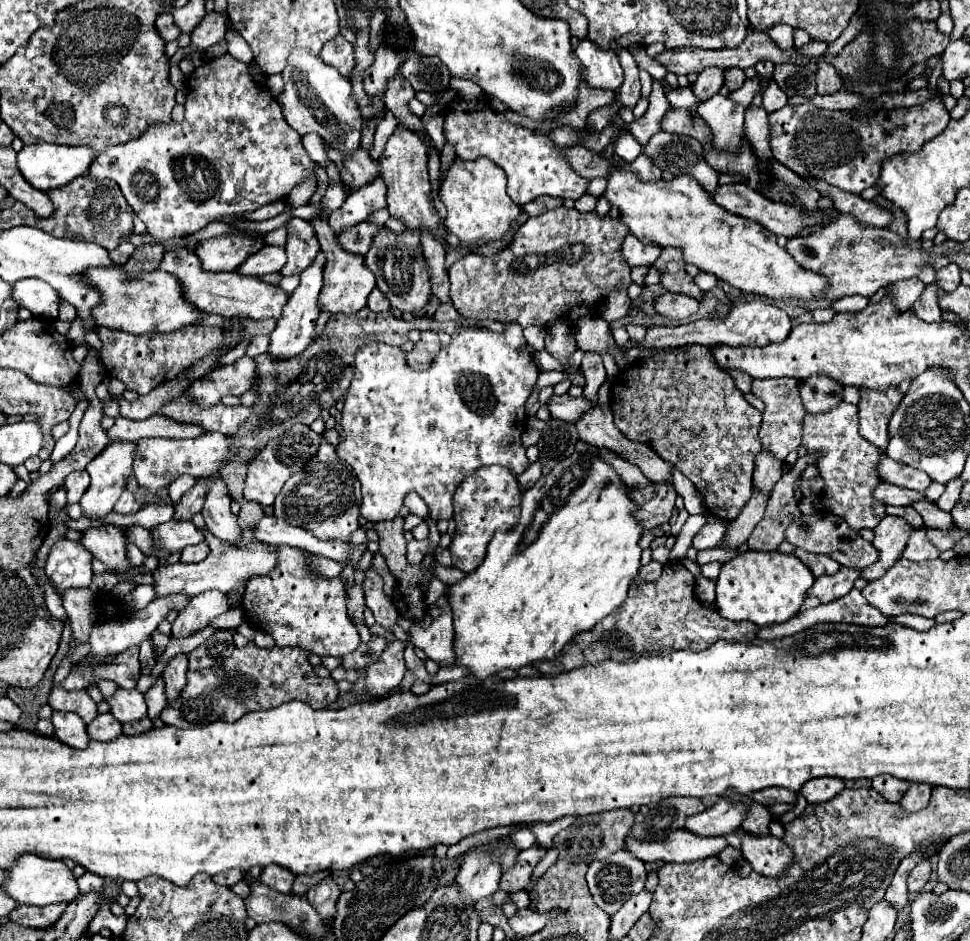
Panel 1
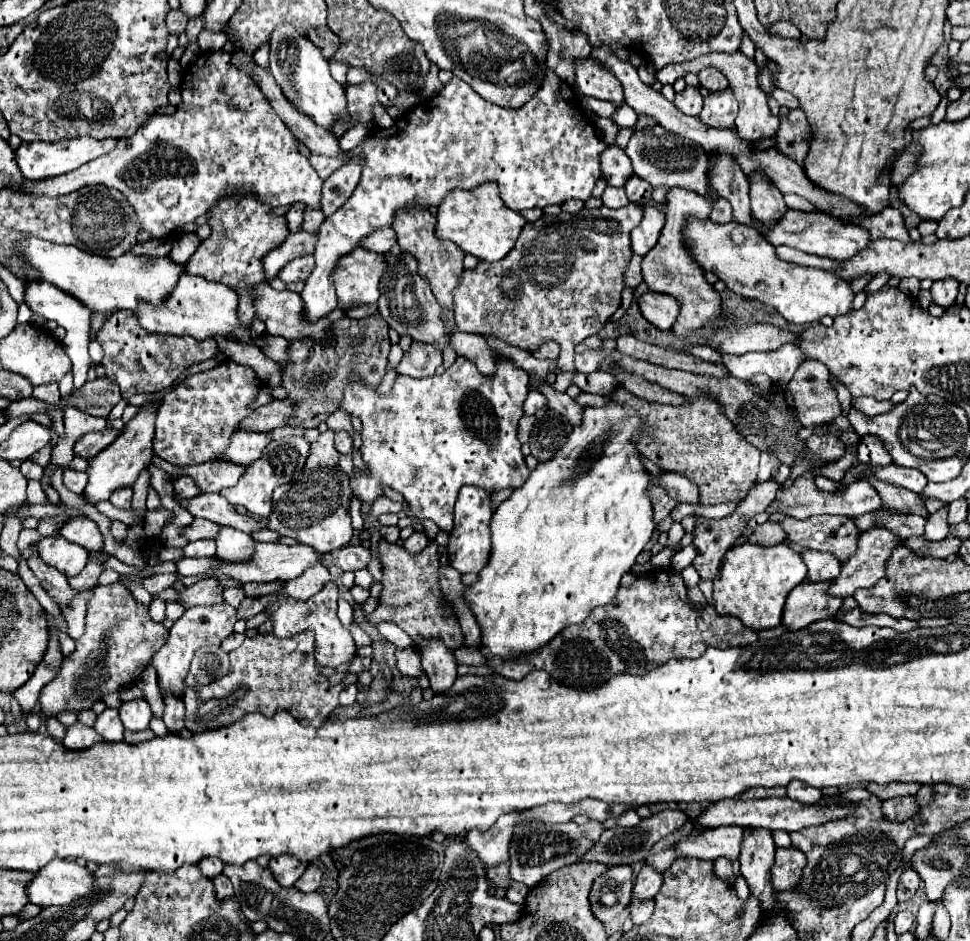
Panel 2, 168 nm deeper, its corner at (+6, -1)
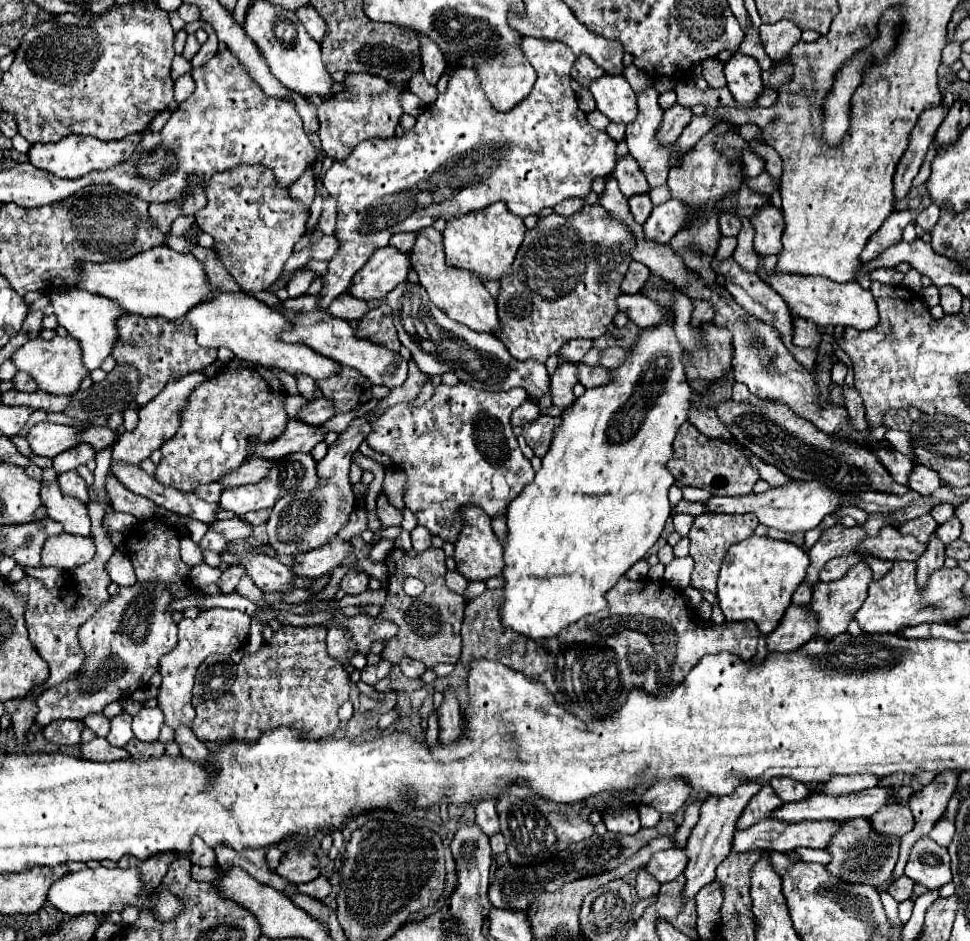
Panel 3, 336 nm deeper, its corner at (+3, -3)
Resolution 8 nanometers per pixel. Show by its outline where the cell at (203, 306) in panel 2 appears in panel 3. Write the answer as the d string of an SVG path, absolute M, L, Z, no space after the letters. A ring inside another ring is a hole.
M239 291L239 293L217 293L213 301L205 301L205 305L195 305L185 317L179 317L177 321L171 321L173 325L189 325L197 331L197 343L201 347L227 347L231 349L239 359L263 365L263 367L279 367L291 375L305 373L313 379L325 379L339 371L339 363L333 359L327 359L315 351L311 351L303 343L283 343L279 339L281 331L289 329L289 321L279 315L269 305L261 303L259 299Z

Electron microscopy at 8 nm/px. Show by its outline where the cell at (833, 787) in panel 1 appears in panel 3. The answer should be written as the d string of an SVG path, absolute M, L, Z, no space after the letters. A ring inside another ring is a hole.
M773 779L771 787L775 789L775 793L785 803L789 803L789 801L801 801L801 799L805 799L811 793L807 785L803 785L799 781L789 781L789 779Z

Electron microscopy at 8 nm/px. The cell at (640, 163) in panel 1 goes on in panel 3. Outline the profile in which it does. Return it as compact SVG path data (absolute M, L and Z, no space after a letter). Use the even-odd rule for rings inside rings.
M639 193L639 195L629 197L629 207L631 207L631 213L633 213L635 221L637 223L645 223L649 213L651 213L651 209L653 209L653 203L651 203L647 193Z

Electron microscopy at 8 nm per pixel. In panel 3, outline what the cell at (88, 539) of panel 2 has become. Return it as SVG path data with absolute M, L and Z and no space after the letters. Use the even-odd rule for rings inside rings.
M51 483L41 489L43 505L47 507L47 515L59 523L63 523L65 533L69 535L91 535L91 521L87 515L87 505L75 497L67 497L59 491L57 483Z

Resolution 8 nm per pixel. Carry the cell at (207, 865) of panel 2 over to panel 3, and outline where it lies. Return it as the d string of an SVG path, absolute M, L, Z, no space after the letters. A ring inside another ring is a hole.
M199 837L193 839L191 863L199 865L199 867L215 867L215 851L211 847L207 847Z

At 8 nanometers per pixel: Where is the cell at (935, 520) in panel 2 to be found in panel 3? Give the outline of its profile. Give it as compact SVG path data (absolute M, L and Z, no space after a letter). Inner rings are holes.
M937 533L931 535L929 539L929 549L925 549L925 553L915 561L917 563L917 583L923 587L927 577L943 567L943 561L945 561L945 545L941 545L941 541L937 541Z

